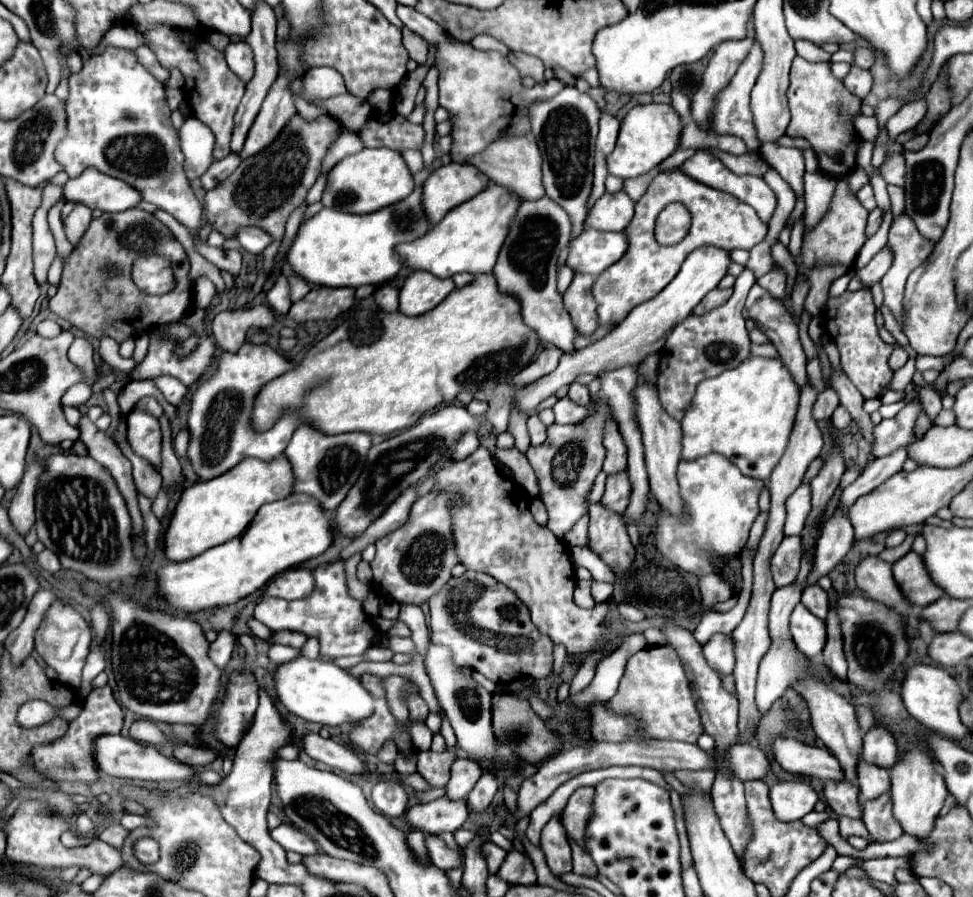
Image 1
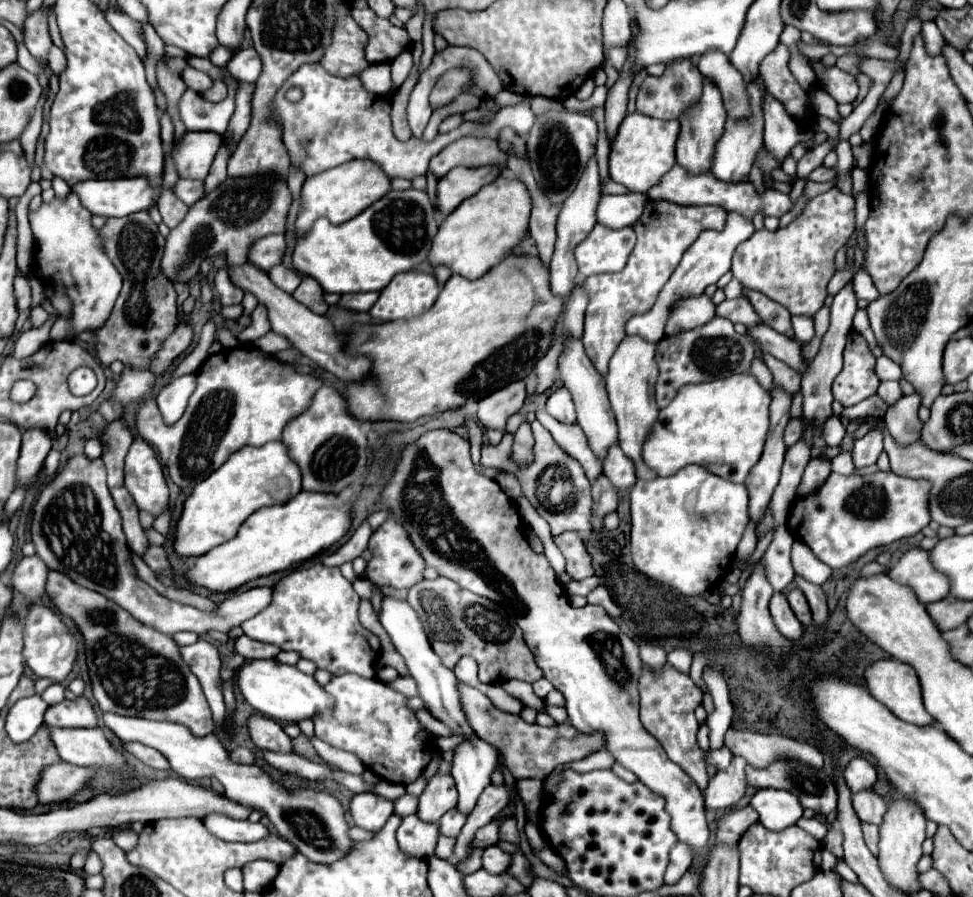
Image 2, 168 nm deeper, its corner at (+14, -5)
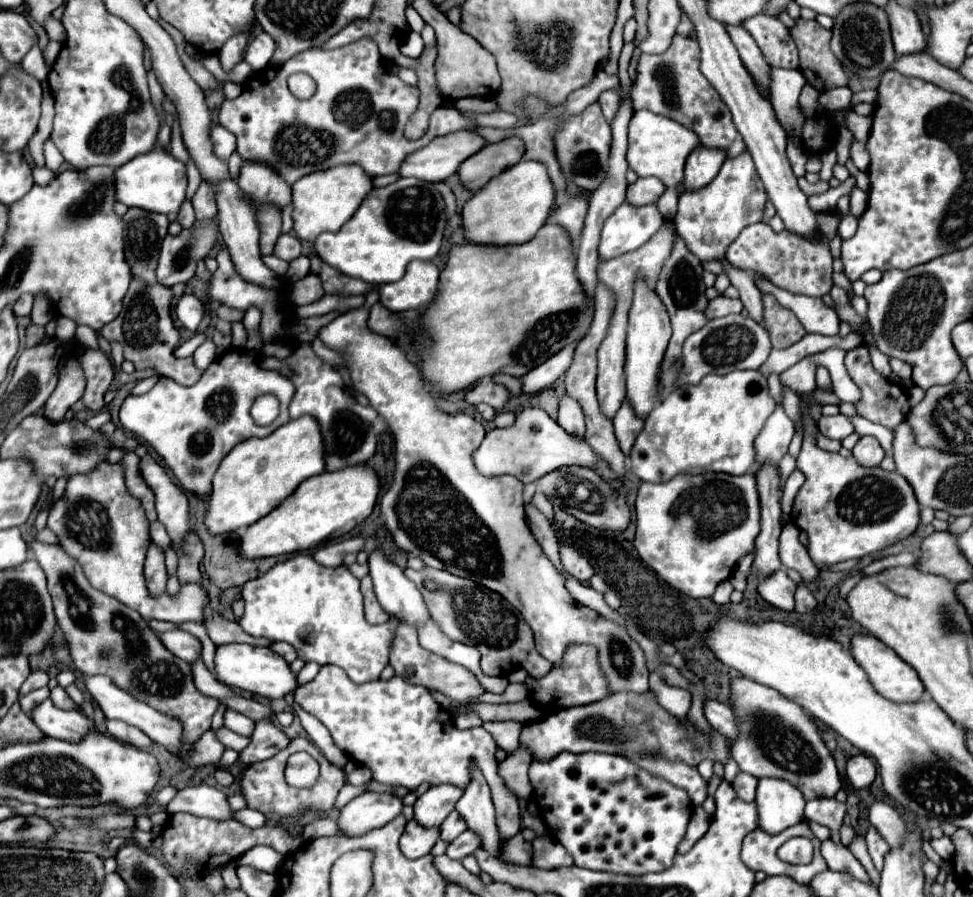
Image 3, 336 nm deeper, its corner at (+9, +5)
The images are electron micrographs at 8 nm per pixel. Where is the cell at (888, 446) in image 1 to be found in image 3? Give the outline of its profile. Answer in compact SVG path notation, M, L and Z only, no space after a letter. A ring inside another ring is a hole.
M865 435L857 441L857 445L853 447L853 457L861 463L861 465L867 465L867 467L873 467L873 465L879 465L881 459L885 457L885 451L881 449L879 441L873 437L873 435Z

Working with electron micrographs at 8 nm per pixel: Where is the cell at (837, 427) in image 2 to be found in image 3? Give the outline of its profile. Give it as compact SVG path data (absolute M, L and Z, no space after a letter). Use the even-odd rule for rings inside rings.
M835 415L835 417L821 417L817 421L819 433L829 437L829 439L837 439L843 441L847 435L853 433L853 423L849 417L845 415Z

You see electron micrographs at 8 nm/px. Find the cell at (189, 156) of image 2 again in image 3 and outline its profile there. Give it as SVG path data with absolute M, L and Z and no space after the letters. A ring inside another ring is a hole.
M213 123L209 129L209 139L213 141L213 153L221 159L227 161L229 155L235 151L235 135L227 131L223 125Z

